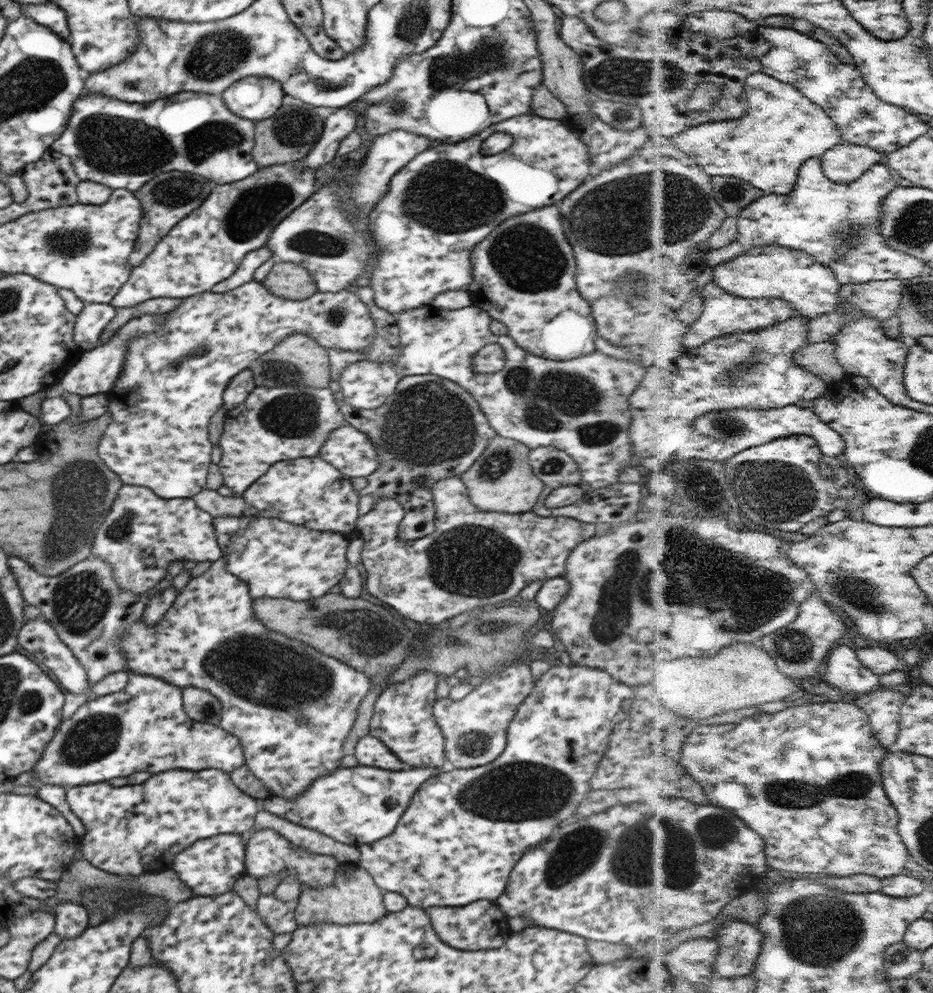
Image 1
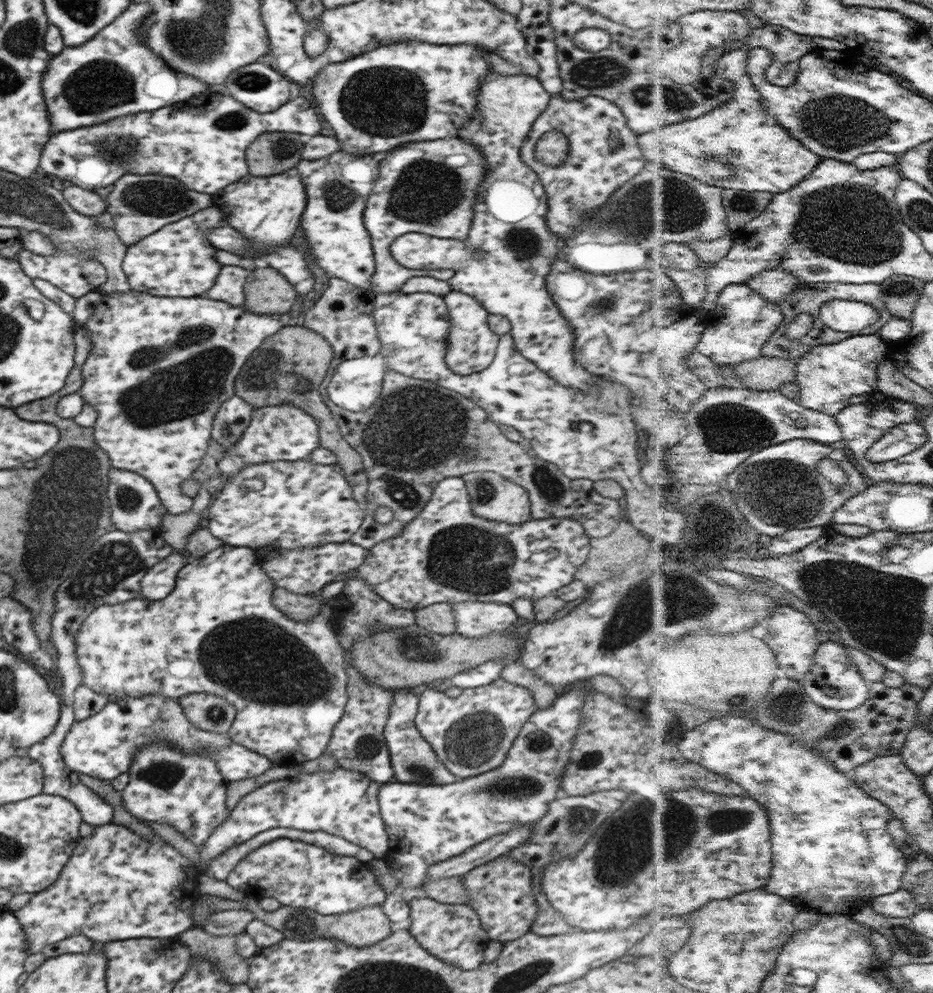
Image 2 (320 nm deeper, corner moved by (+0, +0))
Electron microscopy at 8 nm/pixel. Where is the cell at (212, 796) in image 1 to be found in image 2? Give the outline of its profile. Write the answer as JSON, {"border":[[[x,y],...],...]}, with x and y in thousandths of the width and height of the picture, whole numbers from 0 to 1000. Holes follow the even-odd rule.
{"border":[[[162,747],[149,753],[148,758],[141,761],[136,778],[138,785],[134,794],[129,796],[135,818],[148,826],[185,832],[190,838],[193,838],[212,854],[219,850],[228,835],[243,824],[245,816],[240,811],[243,788],[234,776],[230,766],[220,757],[199,758],[190,753],[181,753],[179,749],[173,749],[173,747]]]}

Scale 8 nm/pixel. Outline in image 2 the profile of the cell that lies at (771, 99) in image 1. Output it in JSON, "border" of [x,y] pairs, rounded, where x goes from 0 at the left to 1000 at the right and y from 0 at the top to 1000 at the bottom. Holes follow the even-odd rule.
{"border":[[[790,49],[778,52],[767,64],[767,73],[788,85],[788,95],[781,103],[749,119],[741,119],[713,130],[698,131],[696,134],[683,136],[683,148],[689,160],[744,177],[772,189],[826,193],[829,196],[848,192],[871,174],[883,160],[852,140],[830,117],[825,116],[816,101],[814,90],[804,78],[802,60],[804,60],[804,51]]]}

